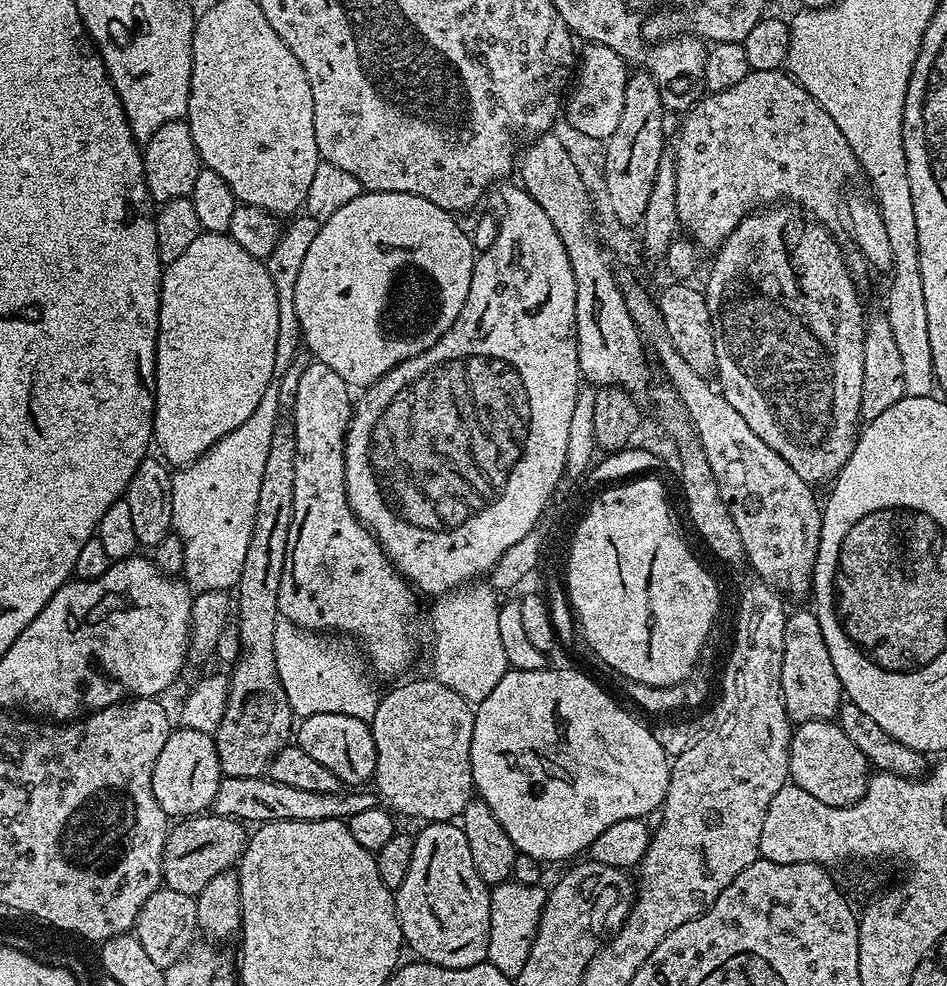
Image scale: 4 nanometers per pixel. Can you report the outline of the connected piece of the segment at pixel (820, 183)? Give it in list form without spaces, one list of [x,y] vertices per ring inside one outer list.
[[[749,70],[746,78],[742,78],[742,82],[736,83],[735,86],[730,86],[721,92],[708,92],[703,98],[697,99],[692,107],[683,113],[681,120],[684,121],[680,124],[680,133],[676,136],[676,148],[674,147],[678,178],[678,218],[681,229],[700,250],[719,249],[720,245],[726,242],[728,235],[752,212],[758,212],[762,208],[775,206],[781,202],[791,201],[793,205],[803,209],[807,215],[821,222],[829,222],[828,220],[834,219],[835,216],[837,219],[838,209],[842,204],[840,191],[843,190],[844,183],[861,175],[860,164],[856,160],[854,150],[850,150],[850,142],[846,142],[842,130],[838,130],[834,118],[830,118],[830,114],[826,114],[826,110],[822,110],[822,106],[818,106],[818,102],[810,98],[808,91],[784,70],[758,70],[757,72]]]

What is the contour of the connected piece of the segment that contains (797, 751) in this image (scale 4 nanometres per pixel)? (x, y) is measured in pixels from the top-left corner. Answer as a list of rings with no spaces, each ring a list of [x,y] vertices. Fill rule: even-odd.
[[[811,720],[796,724],[792,729],[792,741],[788,747],[788,774],[791,783],[798,785],[806,794],[826,802],[826,806],[841,808],[850,806],[866,794],[870,779],[868,760],[842,734],[839,724],[832,720]]]

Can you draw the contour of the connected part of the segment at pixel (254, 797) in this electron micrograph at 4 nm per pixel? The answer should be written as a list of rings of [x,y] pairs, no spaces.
[[[267,775],[251,776],[250,778],[224,776],[218,786],[218,792],[214,794],[211,811],[215,815],[230,816],[233,820],[241,822],[253,820],[253,825],[256,826],[267,824],[269,820],[289,820],[290,822],[347,821],[348,817],[358,814],[362,810],[370,810],[377,807],[377,797],[371,791],[369,791],[370,793],[364,791],[368,790],[341,790],[330,794],[318,794],[314,790],[298,790],[298,786],[285,786],[282,782],[274,782]]]

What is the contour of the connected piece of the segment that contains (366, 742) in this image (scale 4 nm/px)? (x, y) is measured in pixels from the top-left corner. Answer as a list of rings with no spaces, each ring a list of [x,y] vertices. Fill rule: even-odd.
[[[314,714],[305,716],[299,721],[294,732],[295,743],[310,758],[314,758],[321,766],[326,766],[330,774],[338,777],[341,785],[364,786],[376,774],[376,751],[372,729],[367,723],[350,714]]]

